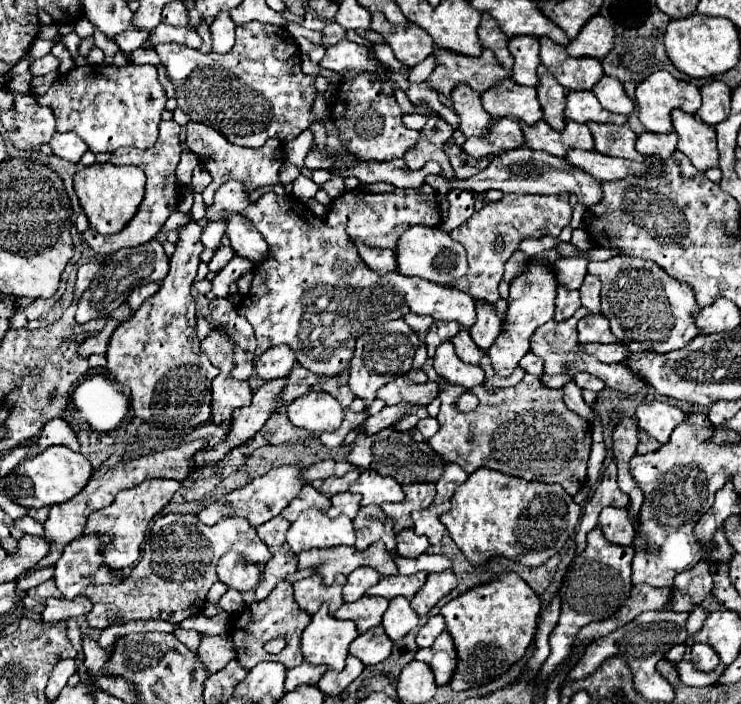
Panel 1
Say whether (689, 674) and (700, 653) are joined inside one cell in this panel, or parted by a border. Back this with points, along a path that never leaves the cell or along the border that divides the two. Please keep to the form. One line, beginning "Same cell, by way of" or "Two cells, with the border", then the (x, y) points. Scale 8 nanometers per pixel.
Two cells, with the border (688, 656), (691, 659), (692, 665), (695, 665), (700, 671), (703, 672), (712, 672), (721, 663)

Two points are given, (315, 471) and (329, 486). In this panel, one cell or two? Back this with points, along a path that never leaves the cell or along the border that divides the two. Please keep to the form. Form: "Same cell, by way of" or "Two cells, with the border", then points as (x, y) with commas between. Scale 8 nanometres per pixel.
Two cells, with the border (315, 484), (317, 480), (324, 480), (325, 478), (330, 478), (331, 476), (343, 477), (348, 471), (356, 469)

